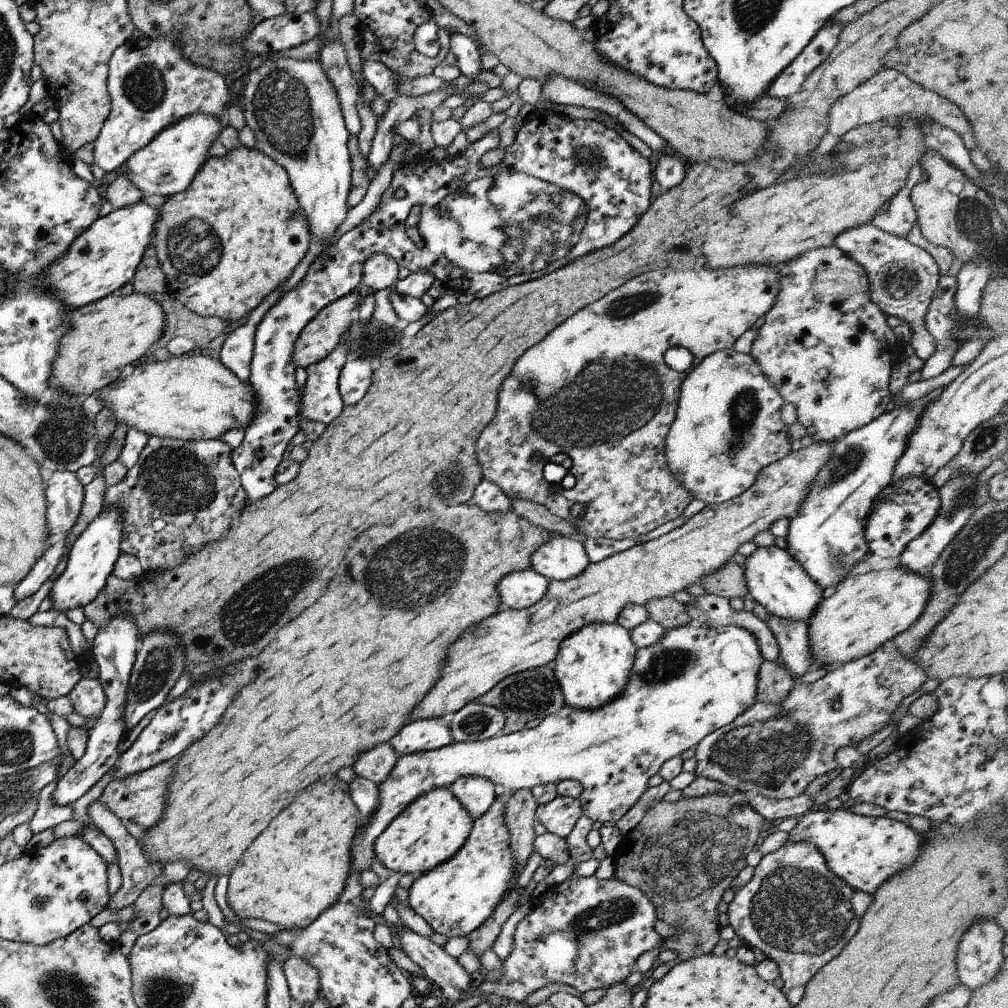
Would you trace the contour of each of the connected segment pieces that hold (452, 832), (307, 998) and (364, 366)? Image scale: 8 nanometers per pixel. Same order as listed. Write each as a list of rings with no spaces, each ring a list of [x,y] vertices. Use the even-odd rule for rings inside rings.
[[[448,787],[425,791],[404,806],[373,841],[374,857],[392,872],[427,872],[459,850],[472,829],[472,821]]]
[[[292,957],[282,964],[290,998],[301,1006],[319,998],[317,971],[303,959]]]
[[[371,358],[347,360],[341,367],[338,374],[338,391],[344,407],[361,400],[371,382],[374,368]]]

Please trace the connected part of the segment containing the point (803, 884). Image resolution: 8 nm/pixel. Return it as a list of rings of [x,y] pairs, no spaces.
[[[787,841],[775,852],[762,856],[754,867],[749,882],[735,892],[733,899],[728,902],[726,917],[728,925],[737,936],[741,936],[747,947],[757,948],[765,958],[776,962],[778,976],[783,981],[780,991],[787,1002],[795,1006],[809,978],[831,958],[835,958],[845,942],[857,932],[859,918],[865,914],[871,904],[871,896],[859,890],[851,890],[849,885],[836,874],[833,874],[825,864],[824,854],[807,841]]]

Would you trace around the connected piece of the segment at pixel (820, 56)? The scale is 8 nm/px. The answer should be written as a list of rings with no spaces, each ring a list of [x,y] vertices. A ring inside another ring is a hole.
[[[831,20],[821,26],[807,46],[804,46],[803,50],[773,79],[773,82],[770,82],[765,95],[787,99],[788,96],[798,93],[808,74],[828,57],[838,41],[842,26]]]

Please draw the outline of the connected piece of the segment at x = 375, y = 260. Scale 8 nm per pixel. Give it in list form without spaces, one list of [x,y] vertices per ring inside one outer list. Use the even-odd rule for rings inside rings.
[[[383,253],[368,256],[362,266],[360,288],[375,291],[393,288],[397,282],[397,263]]]

